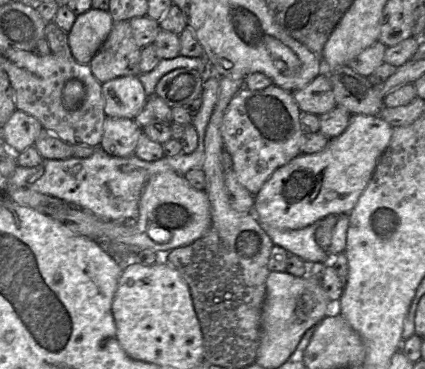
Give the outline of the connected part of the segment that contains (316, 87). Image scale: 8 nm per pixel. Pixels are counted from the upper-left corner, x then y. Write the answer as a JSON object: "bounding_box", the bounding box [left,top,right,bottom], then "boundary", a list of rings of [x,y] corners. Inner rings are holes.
{"bounding_box":[292,74,337,116],"boundary":[[[319,74],[309,85],[292,93],[301,112],[320,116],[337,106],[332,83],[325,74]]]}

